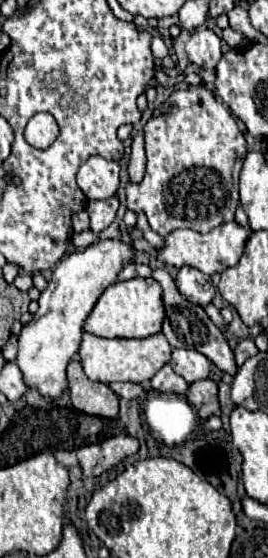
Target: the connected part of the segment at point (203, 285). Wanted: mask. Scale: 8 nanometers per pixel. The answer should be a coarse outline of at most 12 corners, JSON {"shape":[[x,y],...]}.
{"shape":[[183,266],[175,282],[189,302],[207,306],[217,288],[193,266]]}

